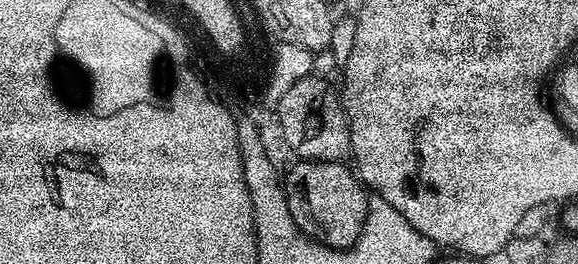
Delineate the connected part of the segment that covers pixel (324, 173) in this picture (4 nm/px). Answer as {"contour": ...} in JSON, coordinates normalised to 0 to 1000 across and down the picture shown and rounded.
{"contour":[[[521,602],[495,652],[490,693],[502,811],[528,894],[569,939],[614,932],[633,841],[638,731],[600,617]]]}

